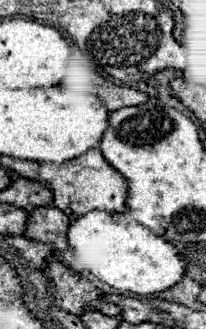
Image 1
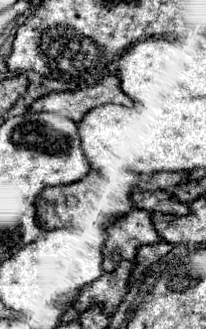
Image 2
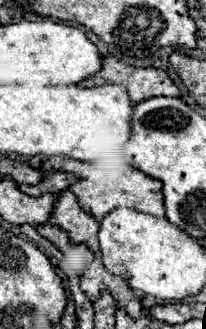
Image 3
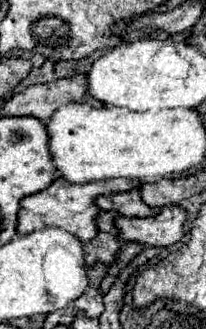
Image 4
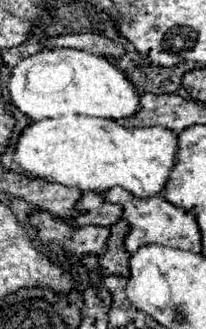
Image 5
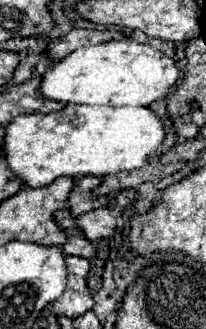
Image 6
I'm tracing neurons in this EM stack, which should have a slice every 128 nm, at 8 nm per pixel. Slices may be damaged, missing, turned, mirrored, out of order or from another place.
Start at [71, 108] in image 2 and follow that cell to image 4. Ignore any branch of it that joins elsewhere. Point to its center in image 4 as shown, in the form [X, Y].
[42, 101]

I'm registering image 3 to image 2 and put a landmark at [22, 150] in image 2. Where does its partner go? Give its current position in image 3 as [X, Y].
[171, 133]

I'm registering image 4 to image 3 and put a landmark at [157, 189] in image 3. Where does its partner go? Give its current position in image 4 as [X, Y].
[36, 203]

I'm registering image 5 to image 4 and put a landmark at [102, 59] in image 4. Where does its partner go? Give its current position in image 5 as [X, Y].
[111, 72]

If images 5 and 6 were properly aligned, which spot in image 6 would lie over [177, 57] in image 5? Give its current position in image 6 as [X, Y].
[23, 42]

